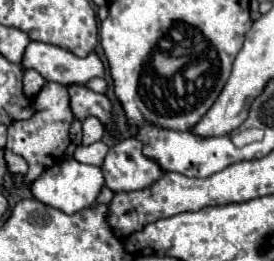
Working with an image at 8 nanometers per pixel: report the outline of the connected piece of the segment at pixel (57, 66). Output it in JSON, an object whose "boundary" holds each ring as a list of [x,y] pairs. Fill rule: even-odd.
{"boundary":[[[31,42],[27,46],[21,66],[23,70],[35,68],[47,82],[57,82],[63,86],[87,84],[91,78],[105,74],[105,66],[95,52],[81,58],[65,48],[43,42]]]}

